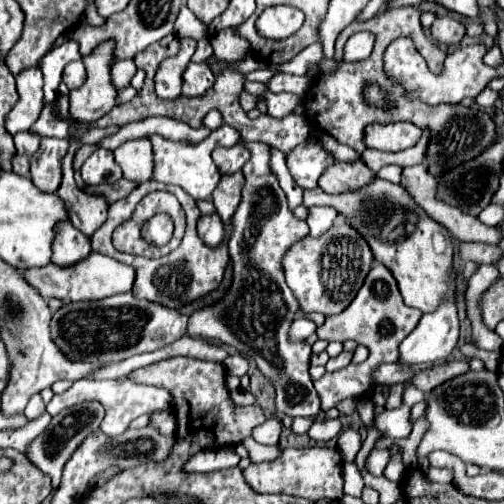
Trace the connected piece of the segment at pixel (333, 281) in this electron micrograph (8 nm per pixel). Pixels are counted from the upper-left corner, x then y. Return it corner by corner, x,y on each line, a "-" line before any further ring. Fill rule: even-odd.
343,219
337,225
321,235
321,239
307,237
289,249
283,261
283,269
287,275
287,285
293,289
301,311
305,313
321,313
325,317
339,315
341,309
347,309
357,291
361,289
369,269
373,265
373,255
369,253
369,245
365,239
355,233

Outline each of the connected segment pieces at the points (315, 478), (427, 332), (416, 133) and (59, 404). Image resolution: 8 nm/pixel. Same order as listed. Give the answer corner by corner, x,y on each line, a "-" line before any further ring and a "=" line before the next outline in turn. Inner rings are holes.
287,447
281,451
281,455
275,461
263,461
263,463
251,463
245,469
245,481
251,485
257,493
283,493
293,497
303,497
309,501
329,499
329,501
341,501
343,499
343,457
339,449
331,447
=
443,301
435,311
425,313
419,325
401,343
403,363
427,363
447,359
457,347
459,319
453,301
=
399,121
387,125
367,125
365,127
365,145
377,151
403,151
413,147
421,137
421,129
413,123
=
81,379
75,381
65,393
55,395
49,405
47,411
51,415
57,415
59,411
83,403
83,401
99,401
105,407
105,418
102,420
100,430
105,435
119,435
127,429
127,425
145,413
151,413
155,409
159,411
171,411
171,397
169,393
165,393
163,389
157,389
153,385
137,385
133,381
117,381
117,379
105,379
105,381
91,381
91,379

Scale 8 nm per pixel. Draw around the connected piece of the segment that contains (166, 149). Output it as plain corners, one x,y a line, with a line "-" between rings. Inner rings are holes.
221,125
219,129
215,129
207,139
203,139
199,145
189,145
189,143
173,143
173,141
167,141
163,137
149,137
151,145
153,145
153,175
151,175
151,181
161,181
161,183
171,183
171,185
179,185
181,189
185,189
193,199
211,199
211,193
213,189
217,187
219,183
219,177
221,173
213,167
213,159
211,159
211,151
217,147
217,145
225,145
225,147
231,147
231,145
237,145
241,139
239,131
233,129
231,125

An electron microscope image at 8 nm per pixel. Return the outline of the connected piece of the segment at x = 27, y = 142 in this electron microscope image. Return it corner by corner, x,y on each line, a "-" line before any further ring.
21,131
17,135
13,135
15,139
15,147
17,147
17,155
27,155
31,157
35,151
37,151
37,145
39,145
39,135
31,133
31,131

